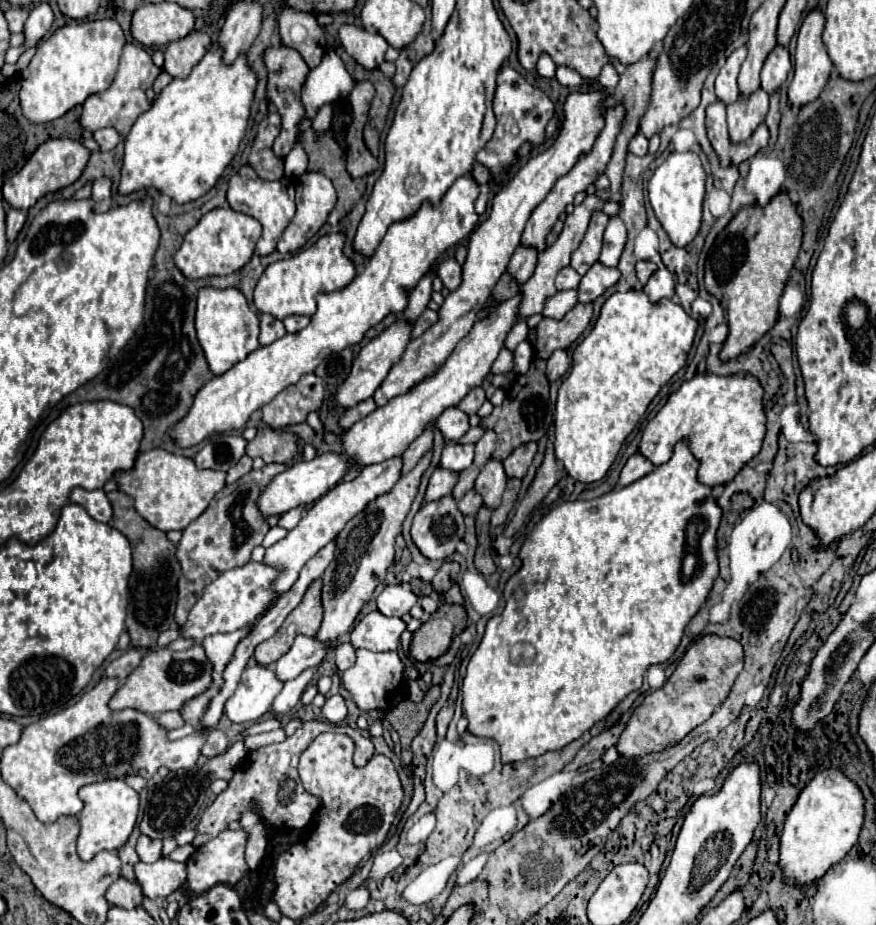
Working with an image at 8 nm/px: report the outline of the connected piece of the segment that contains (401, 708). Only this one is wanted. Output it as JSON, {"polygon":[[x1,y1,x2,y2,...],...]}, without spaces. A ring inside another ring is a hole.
{"polygon":[[431,686,421,704,415,704,411,700,401,700,395,708,391,708,387,712,385,718,401,736,401,764,403,766,411,766,413,754,411,754,409,746,411,746,413,738,419,734,419,730,423,728,427,714,437,700,439,700,439,686]]}

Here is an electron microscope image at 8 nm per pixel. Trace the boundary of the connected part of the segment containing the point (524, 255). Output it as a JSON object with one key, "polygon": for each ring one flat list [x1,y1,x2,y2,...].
{"polygon":[[519,246,515,250,515,254,513,254,507,270,517,278,519,284,525,284,531,278,533,270,537,266,537,254,539,252,535,248,529,248,529,246]]}

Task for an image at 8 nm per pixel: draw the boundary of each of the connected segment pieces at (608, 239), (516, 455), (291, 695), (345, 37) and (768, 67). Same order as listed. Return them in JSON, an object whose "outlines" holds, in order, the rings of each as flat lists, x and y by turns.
{"outlines":[[[613,216,605,228,605,236,603,236,603,250,601,250,601,264,603,266,617,266,623,246,627,240,627,232,625,232,625,224,619,216]],[[523,444,521,448,513,450,509,458,503,460,503,468,507,478,523,478,533,462,533,456,537,452,537,444]],[[315,666,315,668,309,668,309,670,301,672,297,678,285,682,285,686,283,686,281,694,275,698,271,710,273,710,273,712,279,712,279,714,285,714,285,712,289,712,291,708,295,708,297,702,301,700,303,690,309,686,309,682,311,682,313,676,317,674,317,670,319,670,317,666]],[[343,24,339,28,339,40,349,56,355,58,357,64,361,64,365,70,379,68,385,60,385,52,389,48,387,40,379,34,369,34,363,28]],[[777,46,765,60,765,66,761,70,761,90,765,90,769,96,787,80,787,74,791,70,791,60,787,48]]]}

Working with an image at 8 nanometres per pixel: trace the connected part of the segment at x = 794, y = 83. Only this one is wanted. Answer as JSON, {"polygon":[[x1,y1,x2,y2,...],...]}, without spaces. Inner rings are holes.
{"polygon":[[819,8,811,10,801,28,799,28,799,34,797,34,797,46,795,46,795,76,789,84,789,102,791,106,805,106,809,100,815,100,819,94,821,94,821,88,825,86,825,82,829,80,829,74,831,74,831,58,825,50,825,44,821,40,821,34,823,34,823,28,825,28,825,16]]}

